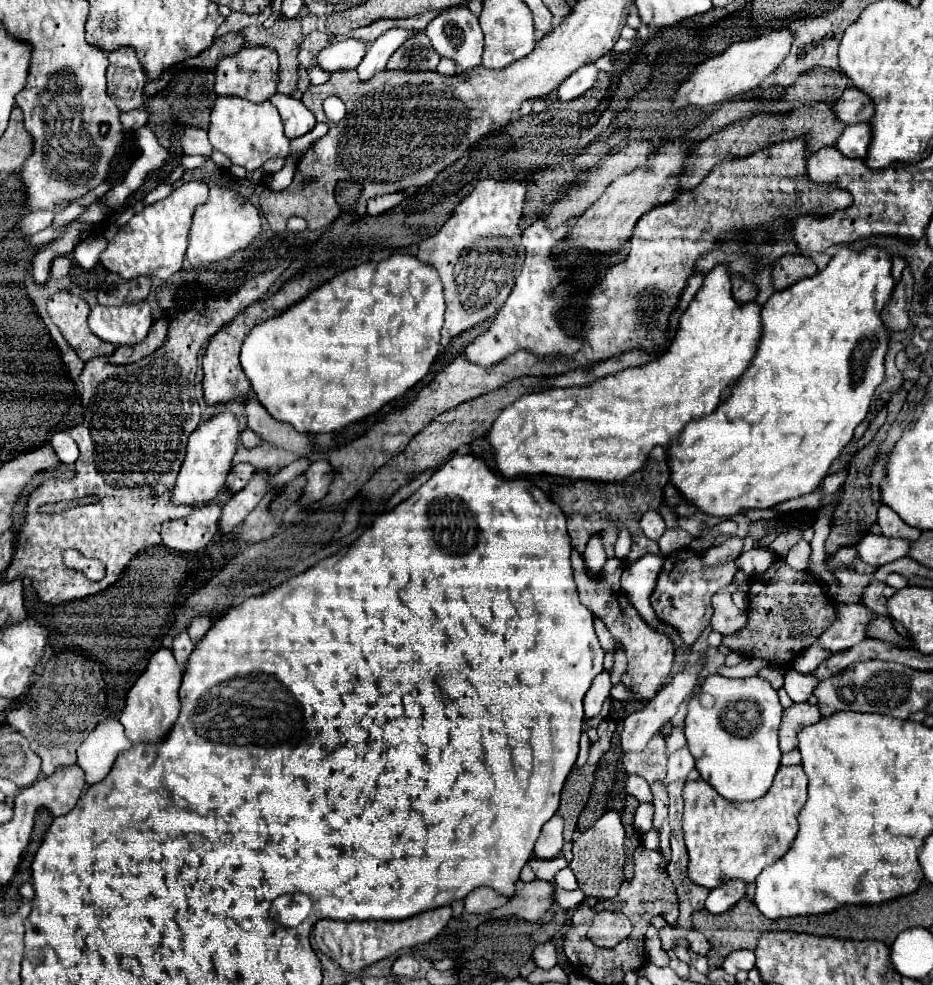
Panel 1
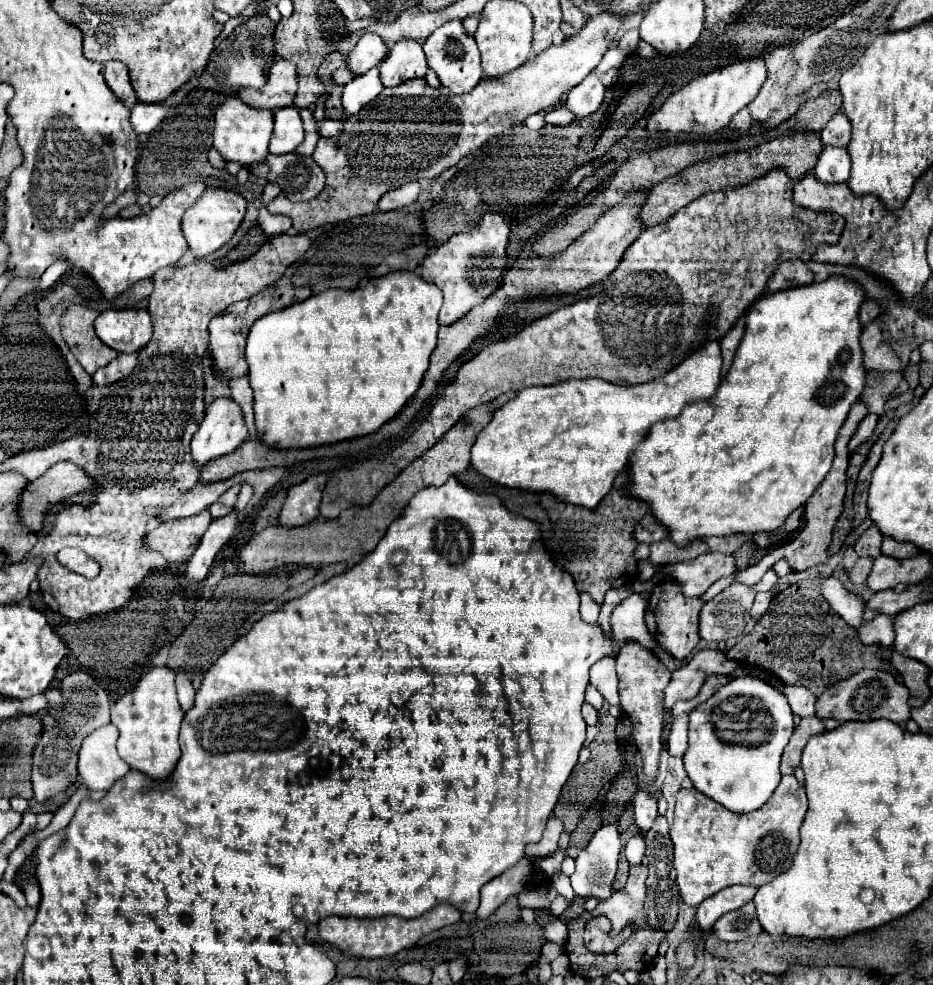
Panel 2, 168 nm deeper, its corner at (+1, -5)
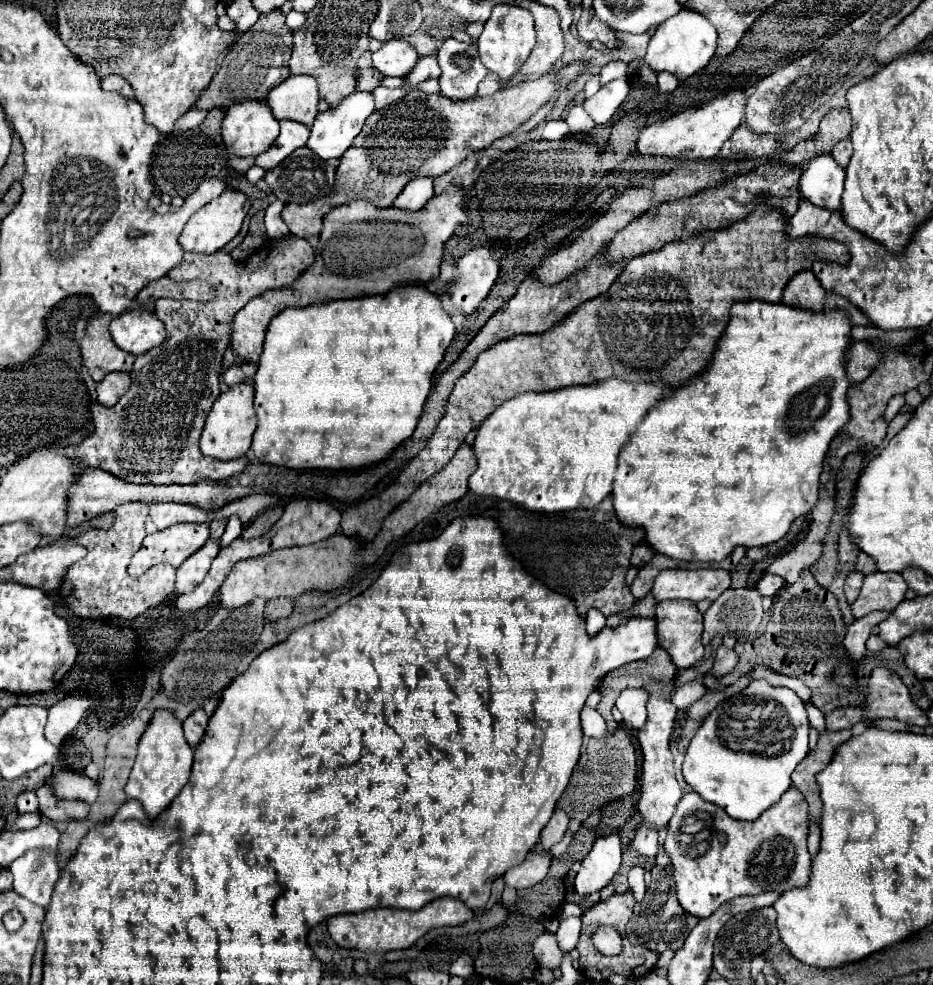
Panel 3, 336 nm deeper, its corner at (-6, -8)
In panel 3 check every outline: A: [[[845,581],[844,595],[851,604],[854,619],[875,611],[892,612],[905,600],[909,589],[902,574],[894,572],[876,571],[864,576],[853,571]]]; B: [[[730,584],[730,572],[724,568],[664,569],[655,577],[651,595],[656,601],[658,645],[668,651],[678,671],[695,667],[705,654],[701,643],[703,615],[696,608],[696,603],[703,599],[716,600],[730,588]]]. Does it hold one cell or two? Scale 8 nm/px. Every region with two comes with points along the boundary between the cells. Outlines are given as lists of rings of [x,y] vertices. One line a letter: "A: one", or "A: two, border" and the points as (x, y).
A: two, border (864, 576), (859, 593), (850, 603)
B: two, border (656, 604), (665, 599), (685, 599), (695, 604)

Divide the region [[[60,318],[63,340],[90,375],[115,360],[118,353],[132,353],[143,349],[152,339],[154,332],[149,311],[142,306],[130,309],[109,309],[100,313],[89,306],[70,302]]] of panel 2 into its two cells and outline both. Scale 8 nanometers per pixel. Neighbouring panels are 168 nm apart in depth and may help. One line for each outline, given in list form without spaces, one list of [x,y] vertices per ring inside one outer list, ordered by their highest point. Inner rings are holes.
[[[70,302],[59,322],[63,340],[90,375],[118,356],[117,351],[101,342],[94,332],[94,321],[99,313],[97,309]]]
[[[136,306],[102,311],[94,321],[94,332],[117,353],[132,353],[143,349],[154,331],[148,309]]]

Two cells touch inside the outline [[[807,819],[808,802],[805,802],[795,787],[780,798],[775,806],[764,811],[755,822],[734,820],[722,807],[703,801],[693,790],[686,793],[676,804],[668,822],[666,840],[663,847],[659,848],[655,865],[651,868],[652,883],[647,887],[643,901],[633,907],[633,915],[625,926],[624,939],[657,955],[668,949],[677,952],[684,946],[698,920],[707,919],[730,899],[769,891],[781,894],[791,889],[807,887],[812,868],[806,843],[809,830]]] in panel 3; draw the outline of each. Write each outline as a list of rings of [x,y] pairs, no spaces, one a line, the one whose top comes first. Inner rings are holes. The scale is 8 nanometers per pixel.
[[[795,787],[779,799],[773,807],[764,811],[755,822],[734,820],[726,811],[703,801],[693,790],[686,793],[673,811],[668,822],[668,834],[663,844],[669,863],[672,863],[676,896],[678,903],[686,913],[698,920],[707,919],[722,904],[740,896],[753,896],[773,891],[784,893],[795,888],[807,887],[811,879],[812,861],[807,847],[808,837],[808,802]]]
[[[663,847],[659,848],[655,859],[651,868],[652,883],[647,887],[643,901],[633,907],[633,915],[625,926],[624,939],[659,955],[668,949],[674,952],[682,949],[690,931],[698,924],[698,918],[686,913],[678,903],[672,863],[669,863]]]

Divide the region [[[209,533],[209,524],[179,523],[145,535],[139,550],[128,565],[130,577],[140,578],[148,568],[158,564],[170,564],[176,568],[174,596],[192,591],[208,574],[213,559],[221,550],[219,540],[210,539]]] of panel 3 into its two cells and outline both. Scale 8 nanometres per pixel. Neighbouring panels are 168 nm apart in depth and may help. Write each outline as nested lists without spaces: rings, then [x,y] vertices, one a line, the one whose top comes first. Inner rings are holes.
[[[179,523],[145,535],[128,565],[130,577],[140,578],[148,568],[158,564],[178,568],[202,548],[209,533],[209,524]]]
[[[208,538],[208,541],[200,550],[196,551],[196,554],[190,555],[187,561],[179,565],[176,568],[174,596],[183,595],[196,588],[208,574],[213,559],[220,550],[219,540]]]

